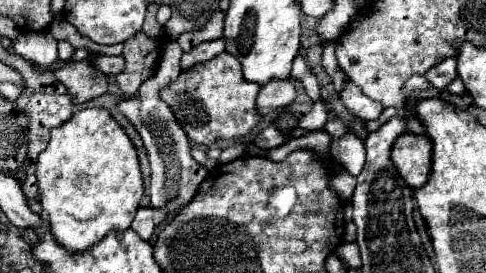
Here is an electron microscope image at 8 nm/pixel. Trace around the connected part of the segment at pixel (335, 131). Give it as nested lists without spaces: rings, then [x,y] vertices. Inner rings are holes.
[[[335,116],[334,119],[329,119],[324,128],[333,138],[340,138],[348,131],[338,116]]]

